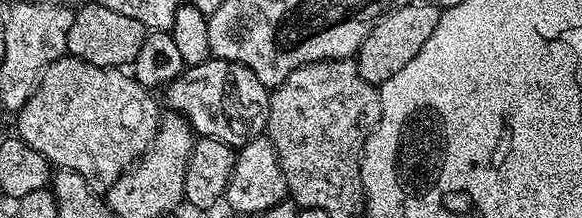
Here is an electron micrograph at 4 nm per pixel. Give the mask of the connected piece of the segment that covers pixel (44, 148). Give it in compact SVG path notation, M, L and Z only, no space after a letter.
M72 56L57 58L43 72L27 104L16 111L16 133L54 167L61 166L57 168L83 176L90 191L107 192L111 184L115 184L115 180L119 180L119 176L134 165L153 143L159 113L157 114L157 106L149 94L152 93L140 86L132 73L124 69L87 64Z

